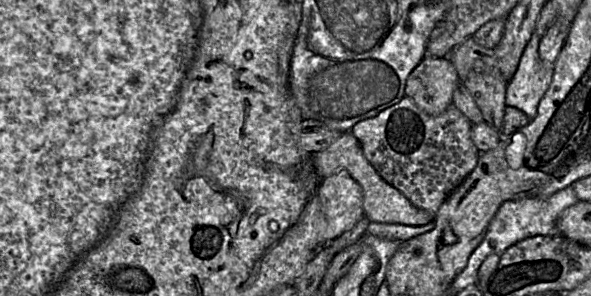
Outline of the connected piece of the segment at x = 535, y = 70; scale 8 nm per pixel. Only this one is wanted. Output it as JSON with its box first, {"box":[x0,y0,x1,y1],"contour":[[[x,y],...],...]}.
{"box":[505,32,554,121],"contour":[[[533,32],[523,50],[517,70],[510,80],[505,94],[505,105],[522,110],[530,121],[536,117],[539,103],[548,90],[554,74],[554,63],[545,62],[539,56],[540,41],[541,38]]]}

